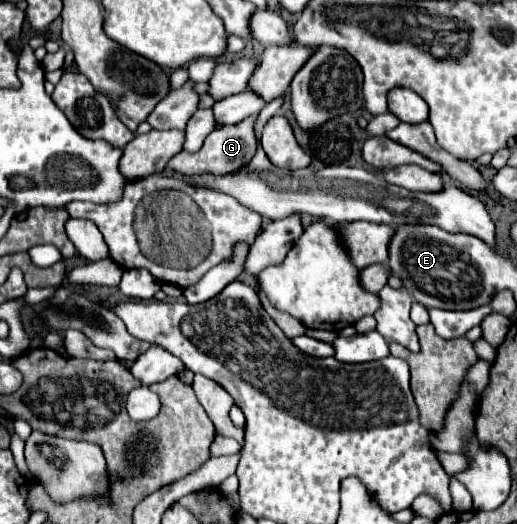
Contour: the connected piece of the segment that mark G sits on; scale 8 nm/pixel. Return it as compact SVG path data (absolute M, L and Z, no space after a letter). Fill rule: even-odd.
M250 116L234 126L218 126L216 130L212 130L208 134L208 138L204 140L202 148L196 154L188 154L188 152L180 152L176 154L166 170L174 172L174 174L184 174L184 176L202 176L202 174L212 174L212 176L228 176L234 174L238 170L242 170L256 154L256 134L254 134L254 122L256 116Z

